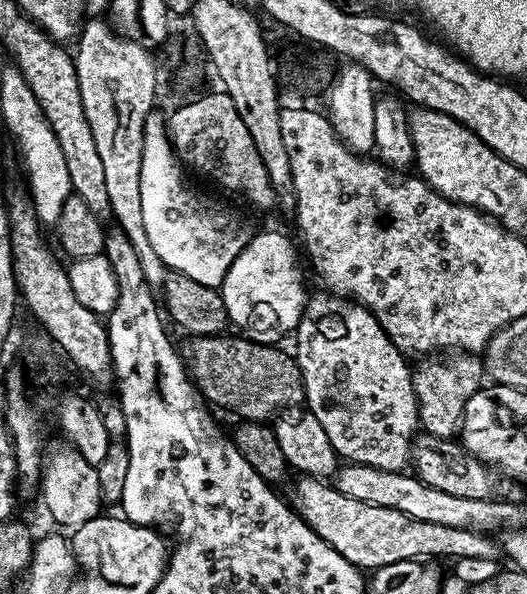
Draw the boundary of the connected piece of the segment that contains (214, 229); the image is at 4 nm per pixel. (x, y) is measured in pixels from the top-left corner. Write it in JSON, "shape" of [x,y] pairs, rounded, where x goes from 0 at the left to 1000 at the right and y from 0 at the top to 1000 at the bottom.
{"shape":[[[302,189],[283,192],[277,209],[273,210],[273,241],[269,242],[269,377],[277,377],[277,397],[285,404],[285,418],[292,418],[292,424],[302,431],[321,456],[351,461],[361,465],[361,471],[376,471],[376,478],[391,478],[393,481],[408,481],[417,485],[423,478],[423,468],[429,465],[431,455],[442,444],[446,434],[459,424],[465,412],[474,402],[474,389],[455,375],[455,367],[433,347],[423,347],[417,340],[408,340],[402,333],[393,333],[387,327],[378,327],[353,301],[342,295],[345,288],[345,274],[334,263],[334,247],[328,246],[324,232],[319,229],[319,215],[315,210],[313,194]]]}

